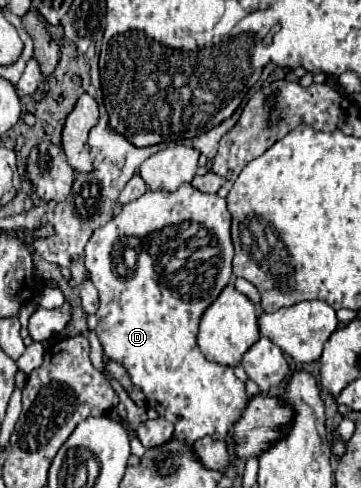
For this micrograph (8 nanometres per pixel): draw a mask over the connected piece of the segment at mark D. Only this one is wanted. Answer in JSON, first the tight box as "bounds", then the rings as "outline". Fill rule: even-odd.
{"bounds":[85,184,247,442],"outline":[[[183,184],[175,192],[147,190],[141,198],[125,204],[105,226],[97,228],[85,246],[85,268],[99,290],[99,324],[95,332],[105,358],[123,364],[133,384],[143,390],[147,404],[175,424],[177,438],[189,442],[205,436],[225,438],[247,406],[245,384],[235,378],[233,368],[209,362],[195,340],[201,314],[231,278],[233,244],[229,226],[231,214],[223,198]]]}

